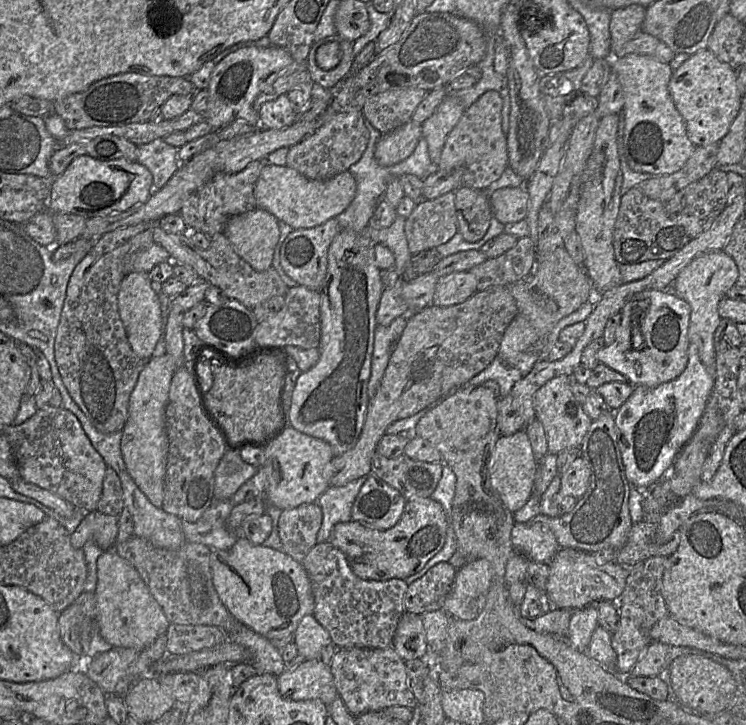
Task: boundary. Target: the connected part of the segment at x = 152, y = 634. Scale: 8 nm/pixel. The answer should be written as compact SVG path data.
M113 550L97 559L97 584L94 590L96 616L102 638L113 647L133 648L139 652L165 634L170 622L151 595L137 570Z

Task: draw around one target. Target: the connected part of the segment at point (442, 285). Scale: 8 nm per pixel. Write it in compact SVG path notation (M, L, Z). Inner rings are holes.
M470 271L453 272L438 280L432 304L451 306L462 303L475 294L477 282Z

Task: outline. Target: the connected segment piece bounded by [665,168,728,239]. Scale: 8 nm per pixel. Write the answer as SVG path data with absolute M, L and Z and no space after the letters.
M717 168L713 169L703 178L692 182L678 191L665 205L670 217L682 225L693 239L707 230L714 220L727 206L728 176L727 173Z

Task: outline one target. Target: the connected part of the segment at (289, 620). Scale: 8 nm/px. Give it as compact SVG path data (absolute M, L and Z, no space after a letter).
M239 534L235 544L228 550L212 550L209 556L210 569L212 575L212 583L217 592L221 603L226 607L229 613L240 623L247 626L255 633L265 637L268 640L282 639L285 637L293 636L300 620L305 615L312 615L314 611L314 597L311 589L311 583L302 563L296 562L293 558L282 551L277 551L263 545L253 545L245 537Z

